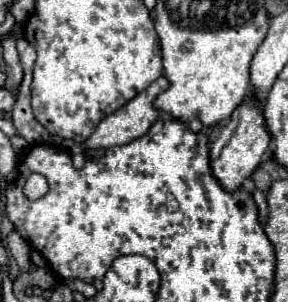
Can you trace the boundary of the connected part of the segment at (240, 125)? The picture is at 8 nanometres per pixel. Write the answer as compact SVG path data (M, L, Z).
M249 94L243 104L239 104L229 122L223 126L219 138L215 142L211 142L211 170L213 176L221 182L221 186L225 190L235 190L243 184L243 180L247 176L253 174L253 170L259 166L263 154L267 152L271 142L271 134L267 130L265 124L265 116L263 116L263 102L259 98L255 98L255 94Z

